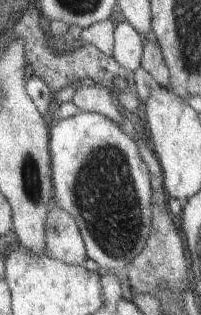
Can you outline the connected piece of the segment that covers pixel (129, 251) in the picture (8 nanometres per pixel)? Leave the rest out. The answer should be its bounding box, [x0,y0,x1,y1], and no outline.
[50,111,152,270]

